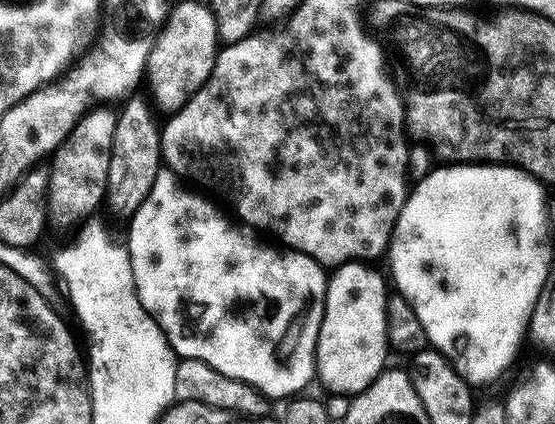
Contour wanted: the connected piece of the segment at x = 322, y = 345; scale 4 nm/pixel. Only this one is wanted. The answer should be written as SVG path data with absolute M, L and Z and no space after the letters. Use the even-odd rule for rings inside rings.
M367 262L340 264L330 273L327 282L327 297L321 330L315 347L315 370L318 383L323 383L328 393L337 396L358 396L372 384L388 367L387 352L387 304L389 301L389 280Z

